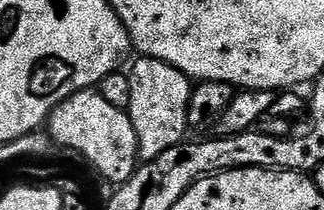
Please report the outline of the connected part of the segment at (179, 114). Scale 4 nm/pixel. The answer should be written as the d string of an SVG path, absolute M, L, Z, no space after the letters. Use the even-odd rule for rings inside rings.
M137 56L135 60L132 69L127 70L130 79L130 107L126 112L130 123L134 123L139 160L146 162L158 159L162 151L170 151L170 147L185 140L184 132L189 132L190 129L188 108L194 82L182 71L170 67L170 63L141 56Z

